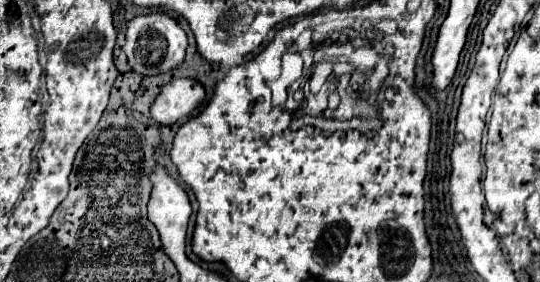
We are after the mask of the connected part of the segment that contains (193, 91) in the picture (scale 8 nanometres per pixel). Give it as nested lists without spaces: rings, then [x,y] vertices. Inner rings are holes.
[[[178,77],[162,85],[150,107],[150,113],[158,123],[172,125],[180,117],[192,113],[204,101],[204,95],[204,87],[196,79]]]

